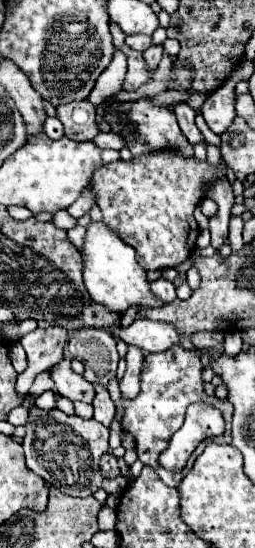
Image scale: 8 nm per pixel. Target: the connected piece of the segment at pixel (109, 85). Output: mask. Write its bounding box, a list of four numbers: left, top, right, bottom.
[88,51,126,105]

